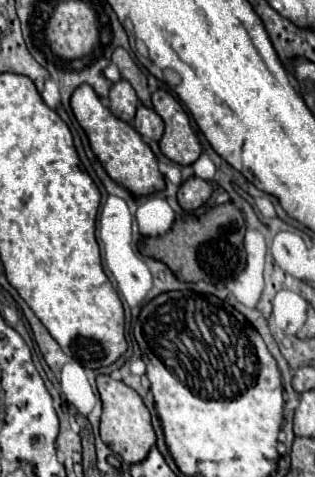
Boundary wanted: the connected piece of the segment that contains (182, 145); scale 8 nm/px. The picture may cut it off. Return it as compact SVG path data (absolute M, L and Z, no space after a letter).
M157 89L153 93L153 109L165 121L165 133L159 141L161 153L179 165L195 163L201 155L201 143L181 103L167 89Z

